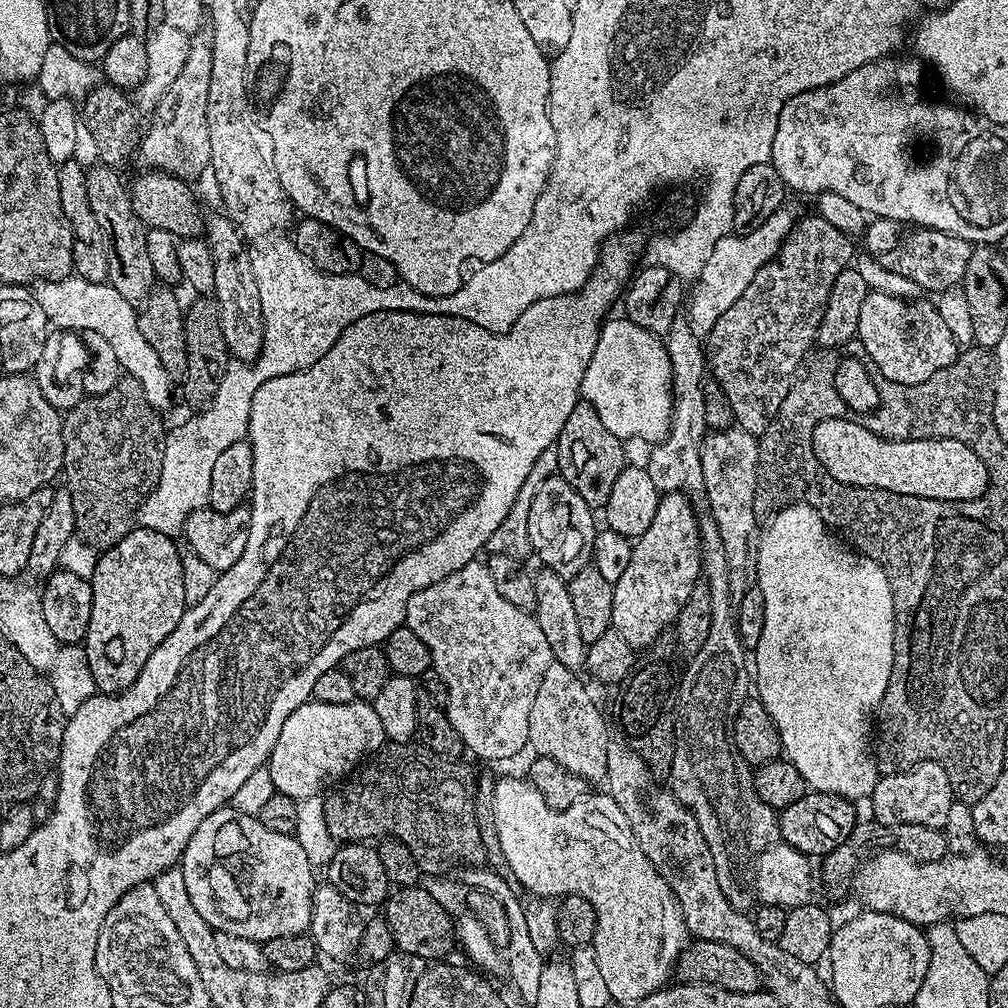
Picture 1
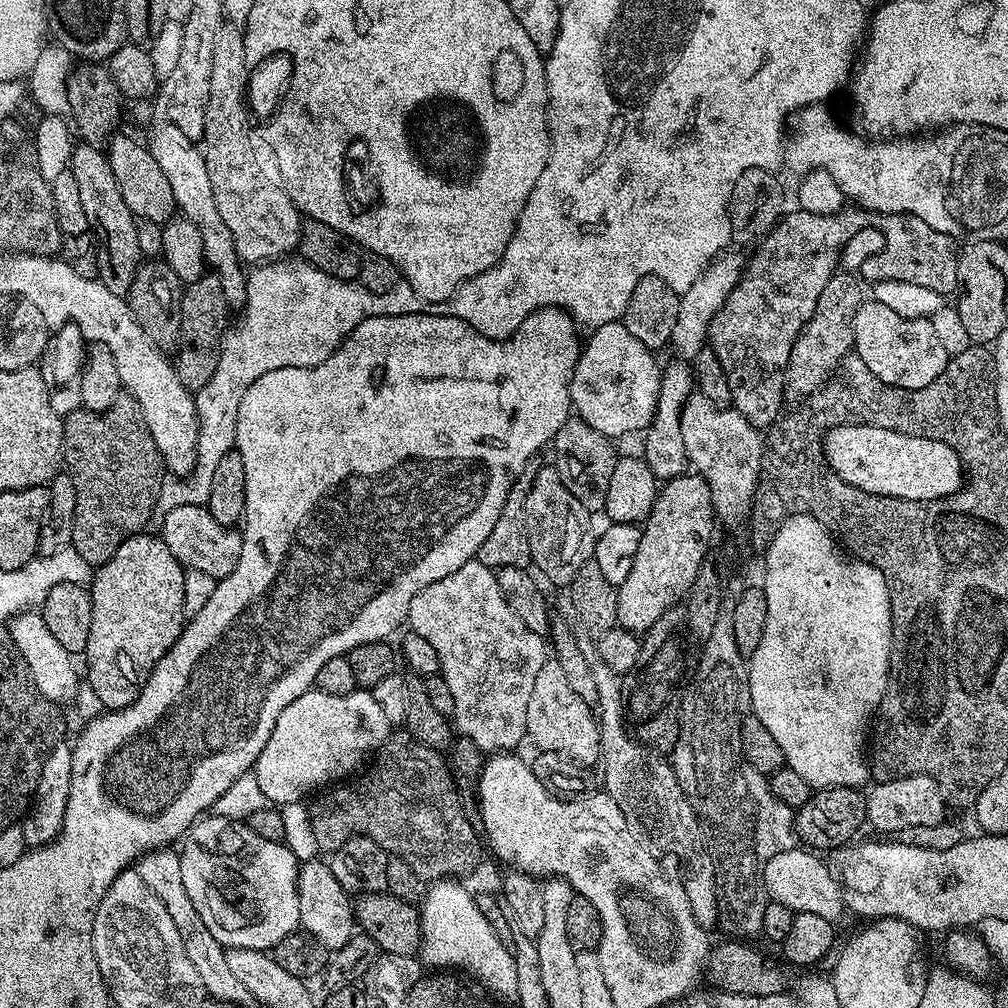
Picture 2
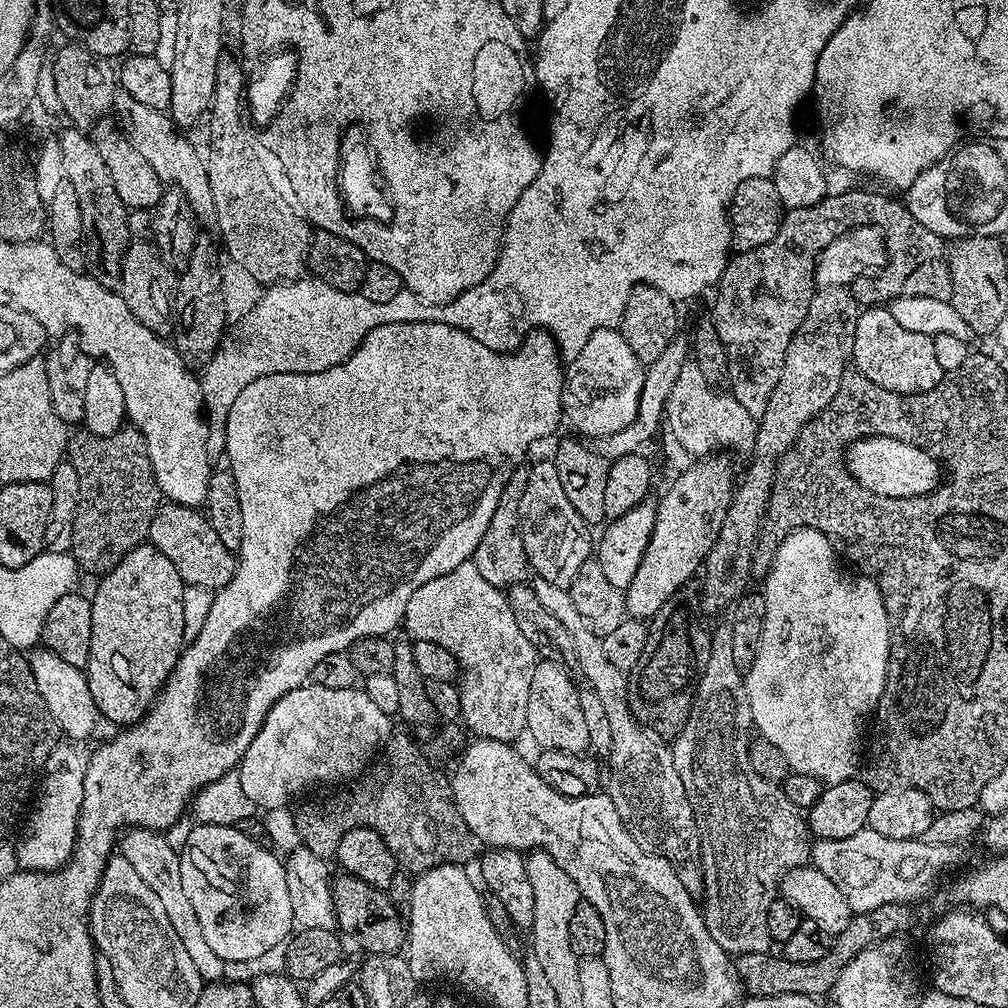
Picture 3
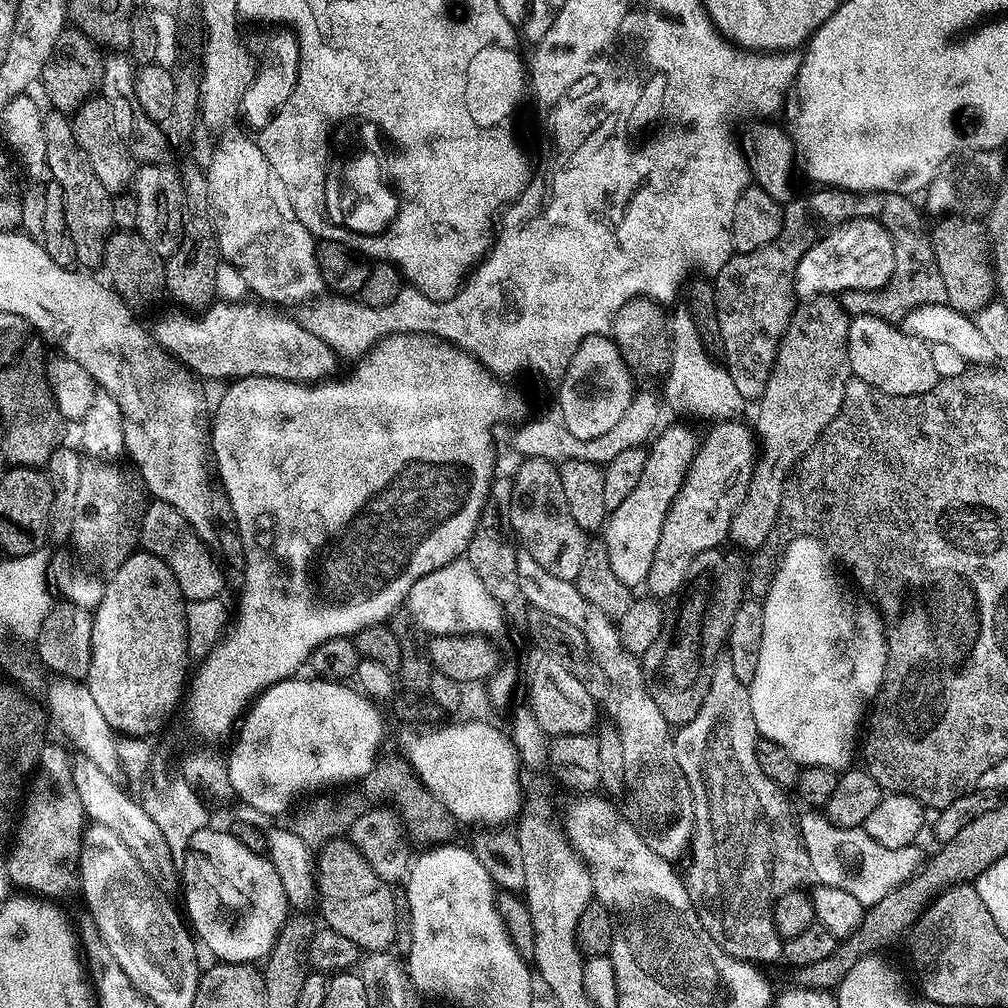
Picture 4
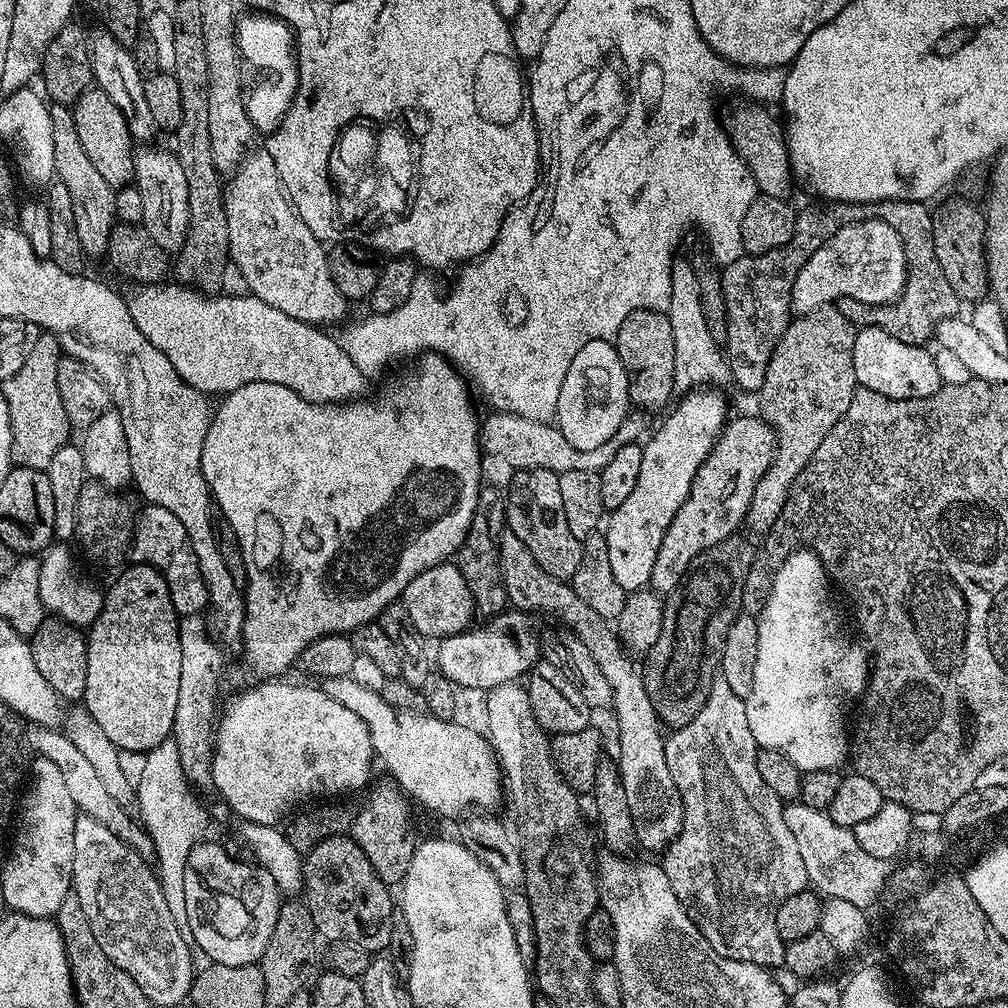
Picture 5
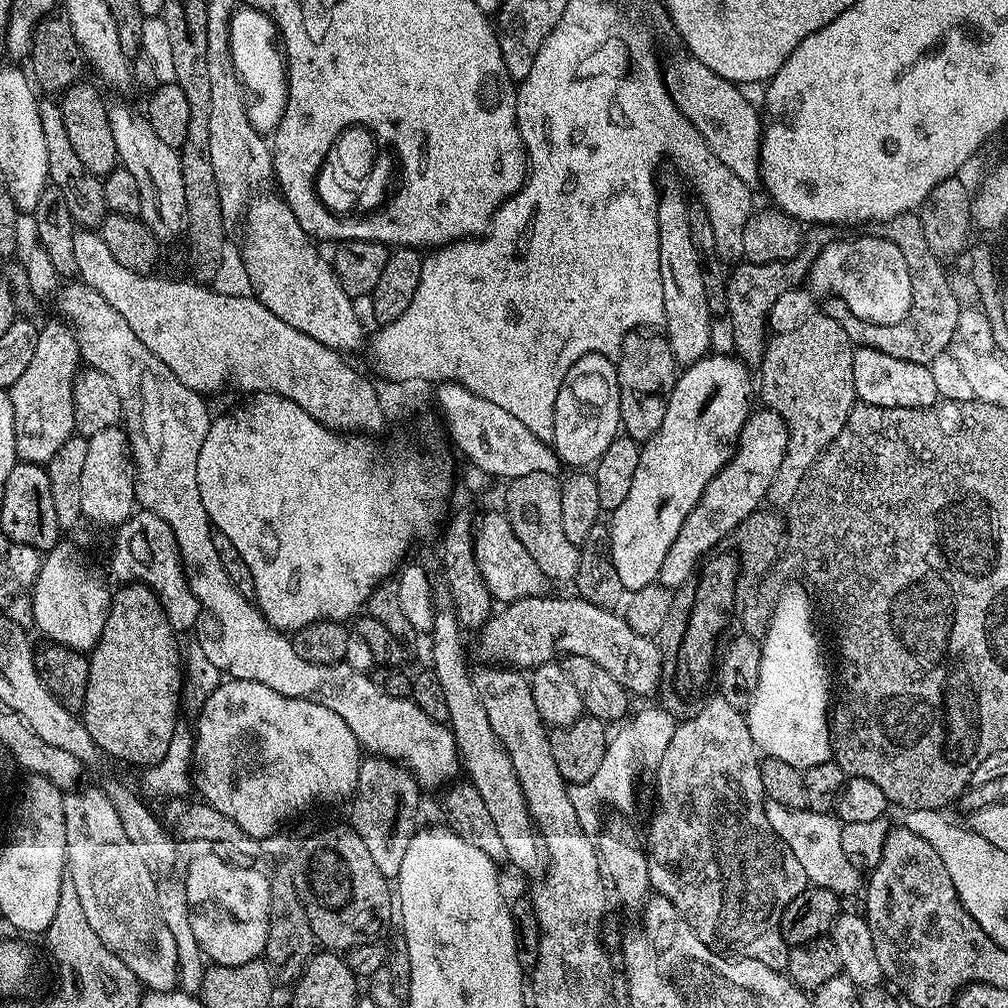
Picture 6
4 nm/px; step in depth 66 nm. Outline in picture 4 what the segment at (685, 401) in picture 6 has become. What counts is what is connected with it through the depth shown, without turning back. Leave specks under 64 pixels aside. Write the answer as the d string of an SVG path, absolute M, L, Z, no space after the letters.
M666 428L651 441L647 449L646 466L642 466L642 479L638 481L638 486L634 486L622 506L607 513L607 520L602 527L602 543L608 555L610 570L618 582L633 590L639 589L639 584L641 587L647 581L650 562L654 550L658 548L662 522L666 520L666 514L698 449L698 440L696 442L686 429Z

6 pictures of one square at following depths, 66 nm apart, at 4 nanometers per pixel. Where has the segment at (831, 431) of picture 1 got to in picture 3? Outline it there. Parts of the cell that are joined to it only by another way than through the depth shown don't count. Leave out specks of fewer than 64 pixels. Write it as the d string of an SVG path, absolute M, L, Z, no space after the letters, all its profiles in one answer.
M861 436L846 448L846 463L852 477L874 494L896 498L921 496L940 487L942 464L932 456L935 455L927 448L889 436Z

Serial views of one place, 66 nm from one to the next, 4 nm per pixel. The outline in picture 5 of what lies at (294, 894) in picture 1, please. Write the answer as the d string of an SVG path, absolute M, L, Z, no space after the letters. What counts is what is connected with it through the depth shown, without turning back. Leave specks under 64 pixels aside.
M196 843L189 850L185 864L186 913L192 931L191 943L208 955L213 964L222 966L246 966L256 964L274 934L274 922L278 922L278 910L282 897L274 878L255 862L247 864L244 860L235 860L220 844Z

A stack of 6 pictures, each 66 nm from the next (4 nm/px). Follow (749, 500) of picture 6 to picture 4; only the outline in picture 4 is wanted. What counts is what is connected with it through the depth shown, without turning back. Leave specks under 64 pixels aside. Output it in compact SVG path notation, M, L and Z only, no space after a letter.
M728 420L716 425L709 434L708 438L703 440L702 445L697 449L695 456L692 457L692 464L688 468L688 472L684 475L684 481L682 482L680 489L678 490L676 497L674 498L672 505L670 506L668 513L666 514L666 520L662 522L662 532L658 534L658 548L654 550L654 556L650 562L650 570L648 571L648 578L646 581L646 589L648 588L647 595L652 598L669 598L674 594L674 590L677 590L678 586L682 583L682 578L686 577L687 571L690 570L690 564L694 562L694 558L698 558L698 554L702 554L703 551L710 550L711 548L723 545L728 540L728 530L730 528L730 522L734 518L734 514L738 510L738 506L742 502L742 498L746 494L746 486L750 482L750 474L752 473L752 463L756 460L756 454L758 451L757 441L754 439L754 432L751 427L748 428L744 424L736 423L736 420Z

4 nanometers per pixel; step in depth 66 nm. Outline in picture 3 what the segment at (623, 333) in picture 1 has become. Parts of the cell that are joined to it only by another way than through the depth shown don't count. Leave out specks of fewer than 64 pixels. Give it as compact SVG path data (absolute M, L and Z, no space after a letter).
M599 328L586 338L586 346L578 350L574 359L567 361L564 373L564 393L562 394L562 416L581 432L579 435L599 438L609 436L624 429L634 420L637 413L638 398L642 394L645 365L630 350L626 338L616 328Z

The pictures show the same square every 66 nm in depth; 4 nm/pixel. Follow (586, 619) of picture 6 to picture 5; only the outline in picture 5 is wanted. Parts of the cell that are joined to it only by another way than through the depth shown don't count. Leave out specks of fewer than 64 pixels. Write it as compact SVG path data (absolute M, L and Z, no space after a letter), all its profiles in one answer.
M524 610L506 611L501 611L501 616L493 615L485 628L472 626L453 636L445 636L437 643L440 644L434 648L437 669L457 689L491 690L500 684L519 681L541 659L542 640L538 632L536 636L536 628L528 617L531 615Z

